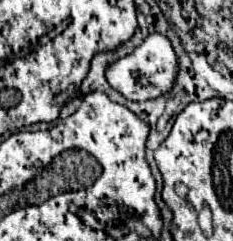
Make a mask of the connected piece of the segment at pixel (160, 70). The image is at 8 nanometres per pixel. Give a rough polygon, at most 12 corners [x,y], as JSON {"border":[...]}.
{"border":[[152,33],[106,69],[126,99],[170,93],[180,71],[170,39]]}

